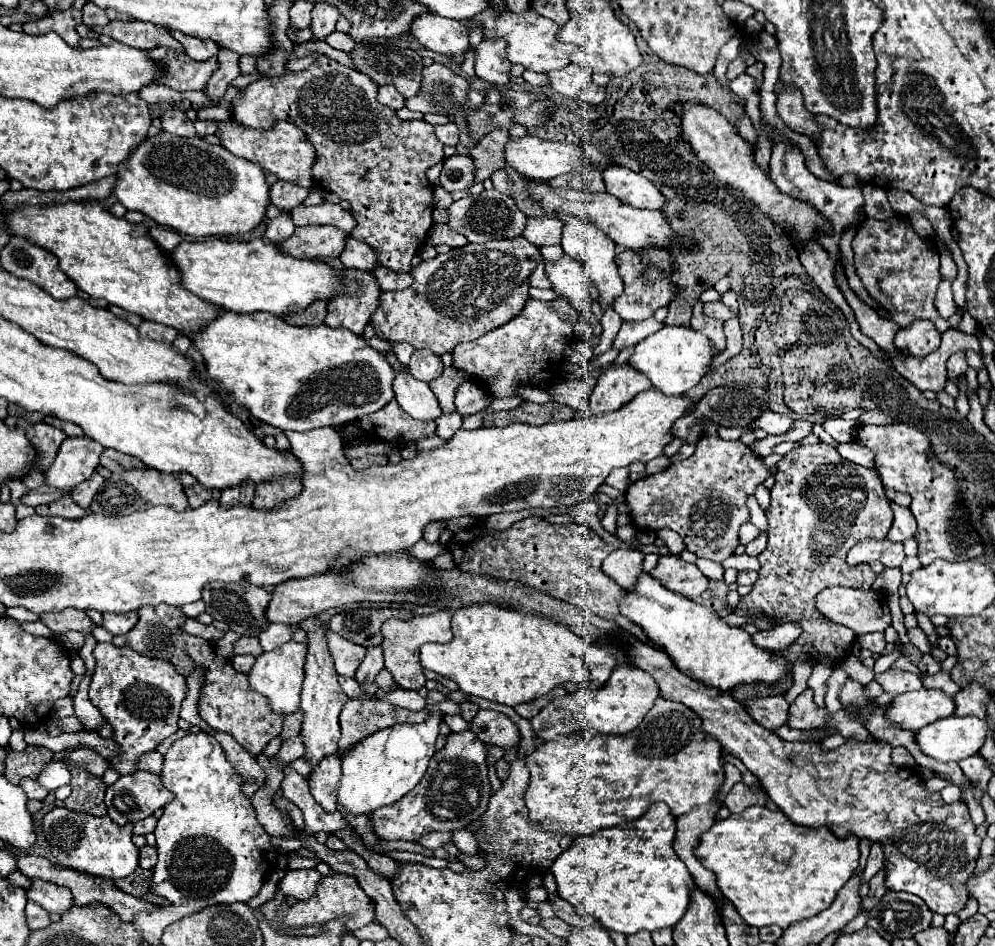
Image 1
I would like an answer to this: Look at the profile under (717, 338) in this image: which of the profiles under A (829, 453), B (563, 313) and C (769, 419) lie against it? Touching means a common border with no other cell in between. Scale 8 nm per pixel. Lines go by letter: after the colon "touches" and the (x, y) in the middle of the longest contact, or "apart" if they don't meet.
A: apart
B: apart
C: apart

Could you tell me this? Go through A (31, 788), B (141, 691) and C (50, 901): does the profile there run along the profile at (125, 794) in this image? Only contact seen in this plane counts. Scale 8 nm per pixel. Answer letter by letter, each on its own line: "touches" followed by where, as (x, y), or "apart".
A: apart
B: touches (130, 774)
C: apart

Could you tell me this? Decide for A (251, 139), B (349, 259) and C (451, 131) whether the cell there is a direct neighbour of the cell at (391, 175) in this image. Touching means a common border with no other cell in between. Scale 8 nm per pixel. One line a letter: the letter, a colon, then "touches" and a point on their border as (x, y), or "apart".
A: touches (296, 126)
B: touches (368, 246)
C: touches (436, 137)

